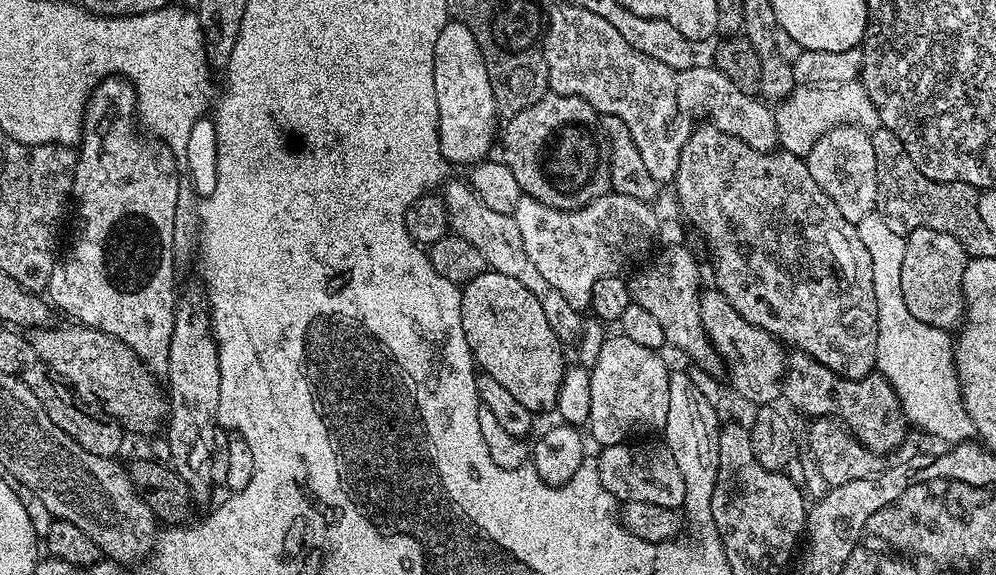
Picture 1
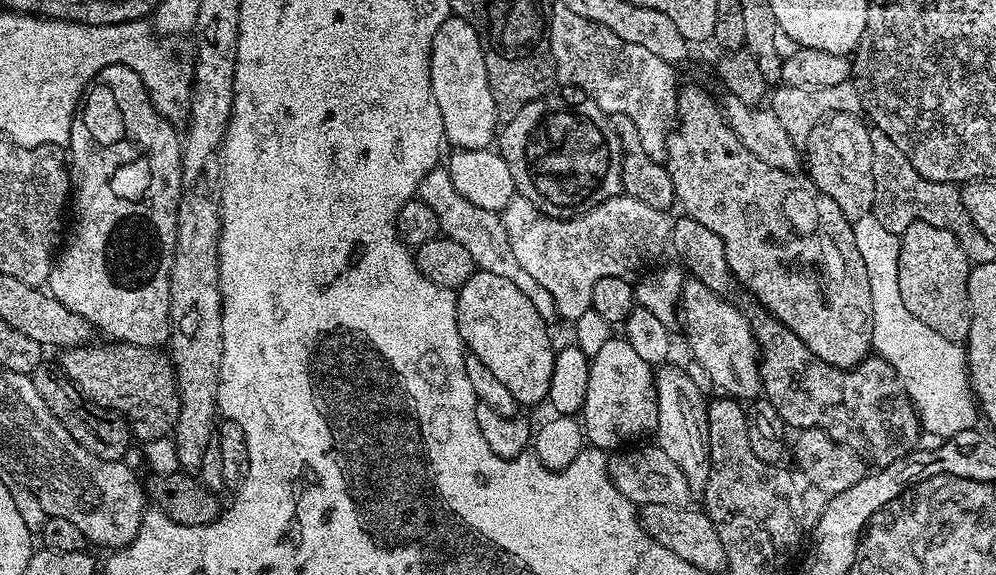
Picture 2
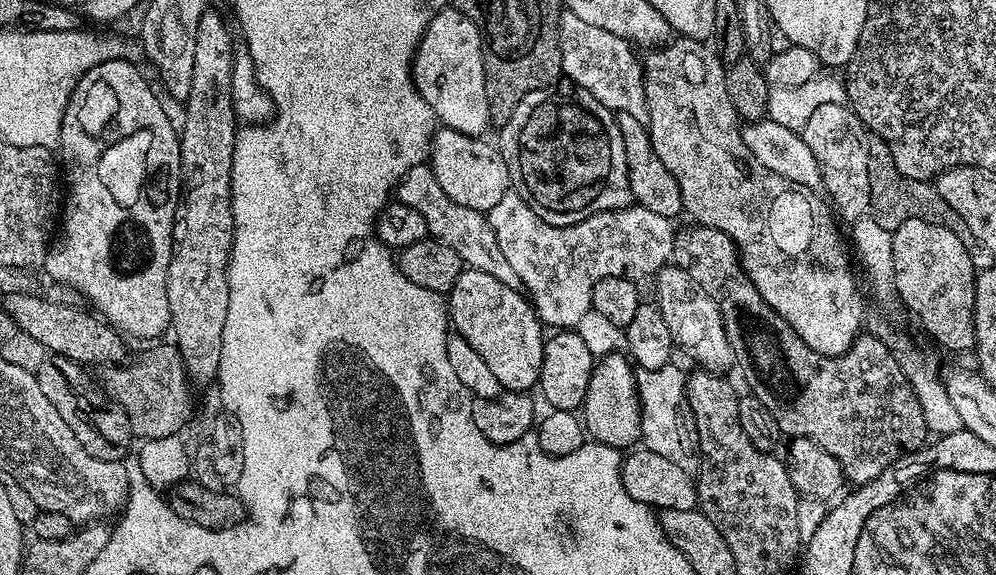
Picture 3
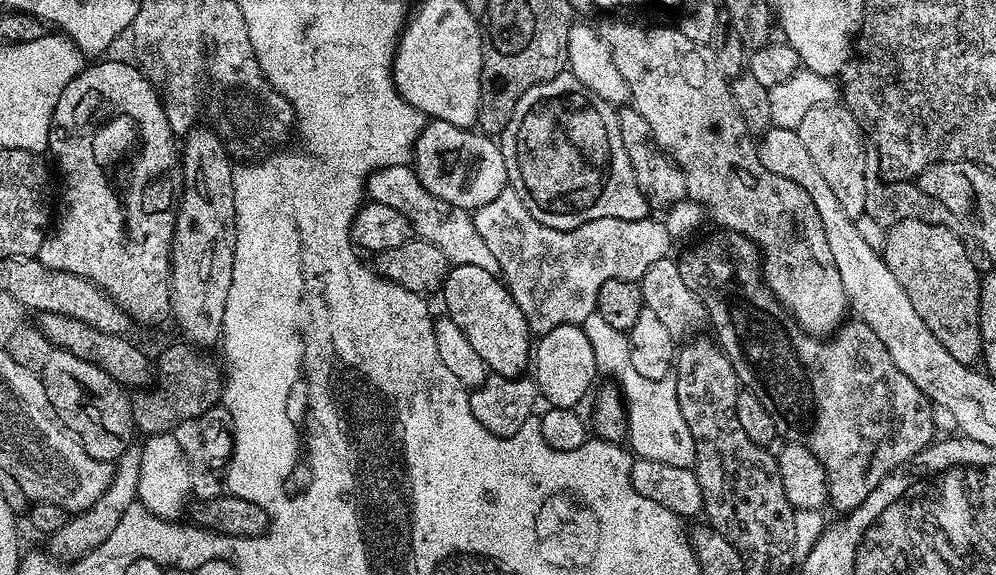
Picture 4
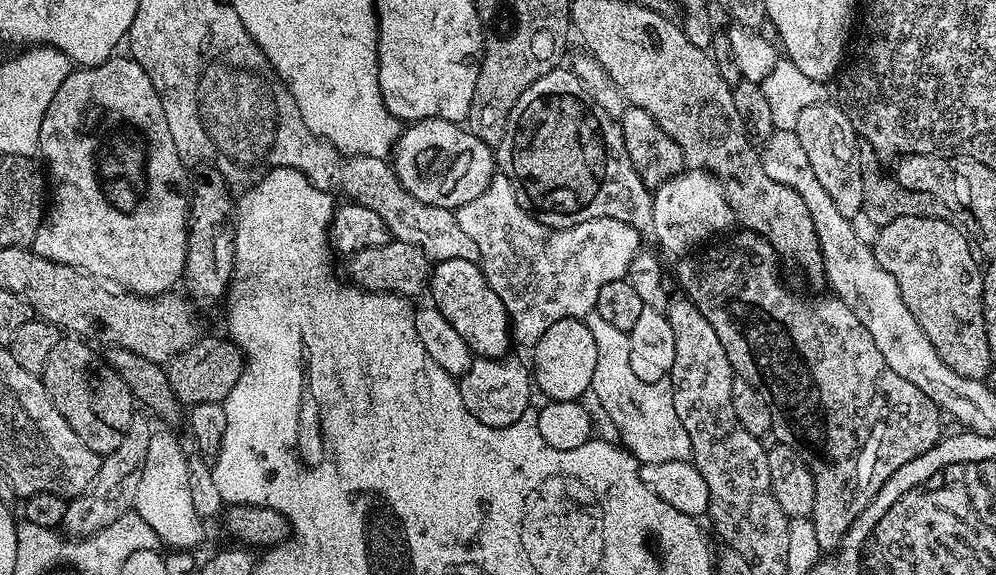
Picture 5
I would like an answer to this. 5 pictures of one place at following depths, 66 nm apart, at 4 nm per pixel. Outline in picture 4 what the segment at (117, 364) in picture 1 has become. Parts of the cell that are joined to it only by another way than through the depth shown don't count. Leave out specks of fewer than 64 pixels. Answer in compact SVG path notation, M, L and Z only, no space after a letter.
M187 342L172 344L160 360L154 364L154 387L140 390L131 397L132 422L137 433L144 432L145 437L163 432L172 432L179 420L199 421L206 410L221 403L224 394L225 373L222 364L207 351L201 350Z

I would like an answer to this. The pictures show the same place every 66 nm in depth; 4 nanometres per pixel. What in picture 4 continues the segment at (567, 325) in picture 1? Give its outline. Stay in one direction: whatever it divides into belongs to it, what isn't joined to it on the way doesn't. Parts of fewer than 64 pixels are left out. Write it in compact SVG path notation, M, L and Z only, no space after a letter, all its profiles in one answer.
M408 164L377 168L366 181L366 196L371 203L390 206L398 210L398 214L407 216L413 233L419 239L438 246L438 250L446 254L449 265L473 264L482 266L482 270L497 271L494 254L490 254L486 242L482 242L476 232L469 209L455 208L450 206L450 202L442 202L442 198L434 198L434 194L430 194L430 190L422 186L422 182Z

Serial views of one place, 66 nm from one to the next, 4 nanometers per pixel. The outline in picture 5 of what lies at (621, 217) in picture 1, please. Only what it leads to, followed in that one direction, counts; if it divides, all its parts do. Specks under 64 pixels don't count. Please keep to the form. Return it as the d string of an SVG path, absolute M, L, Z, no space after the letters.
M502 174L493 176L490 186L486 186L486 190L482 190L482 194L478 194L478 198L474 198L474 202L466 202L466 206L455 209L455 214L458 218L458 226L462 226L462 231L474 241L474 246L478 246L478 254L480 255L478 263L484 270L484 277L490 290L494 290L494 294L498 294L498 298L502 298L502 306L506 306L508 321L512 323L513 341L517 345L521 344L525 350L535 348L536 343L542 338L542 334L546 334L546 330L550 330L550 326L554 326L554 322L562 322L566 318L579 320L587 317L588 313L595 309L598 302L598 290L602 290L602 286L606 286L606 282L625 279L630 270L630 262L634 262L634 258L642 251L642 244L640 244L642 233L634 230L632 224L618 222L614 218L590 218L590 222L582 222L578 226L570 226L569 228L551 228L538 222L521 206L514 194L514 186Z

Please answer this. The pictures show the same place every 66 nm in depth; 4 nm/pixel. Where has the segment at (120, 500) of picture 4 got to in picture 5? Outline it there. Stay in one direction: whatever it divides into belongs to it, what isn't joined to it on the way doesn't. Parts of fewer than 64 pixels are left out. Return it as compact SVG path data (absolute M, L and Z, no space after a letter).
M133 415L130 430L126 430L126 438L122 438L118 450L101 459L100 469L92 485L82 495L68 500L62 528L69 537L92 536L98 530L110 526L110 522L118 522L122 514L133 511L138 494L138 482L142 482L142 470L146 466L146 450L150 450L150 438L154 431L153 425L148 425L149 417L144 416Z

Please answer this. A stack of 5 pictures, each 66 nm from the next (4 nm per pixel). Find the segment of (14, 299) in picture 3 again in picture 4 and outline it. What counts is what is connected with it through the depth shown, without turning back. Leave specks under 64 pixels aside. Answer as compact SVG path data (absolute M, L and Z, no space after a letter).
M41 312L38 316L38 327L42 334L52 343L53 348L61 348L70 354L78 354L86 362L94 362L110 378L123 384L128 390L144 390L154 380L154 360L148 357L136 344L128 341L127 335L115 336L114 334L102 334L102 330L94 330L94 326L86 326L78 322L78 318L66 314L50 314Z

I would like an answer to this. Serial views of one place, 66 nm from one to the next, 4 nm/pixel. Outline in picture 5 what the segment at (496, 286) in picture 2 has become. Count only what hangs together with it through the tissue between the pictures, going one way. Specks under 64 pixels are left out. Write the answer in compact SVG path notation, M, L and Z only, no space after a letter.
M450 258L439 261L432 269L431 292L431 303L442 314L442 318L446 318L446 322L450 322L450 326L454 326L454 330L458 330L458 334L462 334L462 339L471 346L477 357L486 360L498 360L509 355L508 347L513 347L514 341L512 323L508 321L508 311L506 306L502 306L502 298L498 298L498 294L494 294L494 290L490 290L484 277L484 270L477 261L466 258Z

